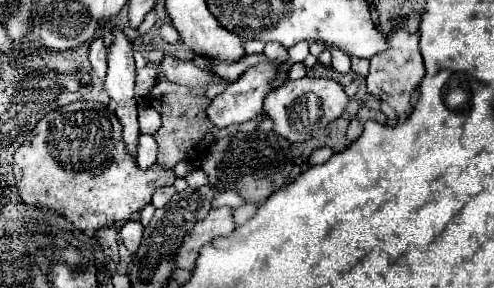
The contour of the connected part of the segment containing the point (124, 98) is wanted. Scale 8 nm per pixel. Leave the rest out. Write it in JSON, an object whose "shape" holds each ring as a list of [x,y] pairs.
{"shape":[[[112,28],[112,44],[108,46],[108,74],[106,74],[106,90],[110,98],[118,102],[116,114],[124,128],[124,142],[128,142],[128,150],[136,154],[138,146],[138,120],[136,120],[136,100],[134,100],[134,46],[128,36],[120,28]]]}

